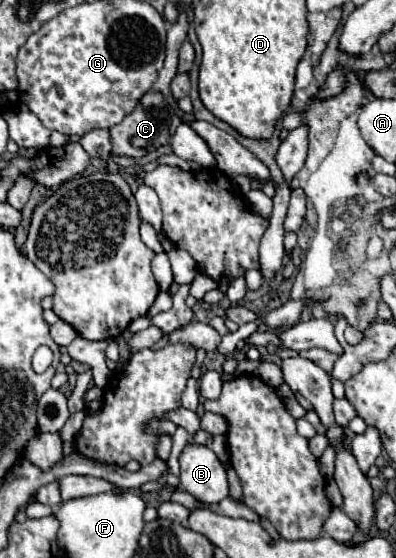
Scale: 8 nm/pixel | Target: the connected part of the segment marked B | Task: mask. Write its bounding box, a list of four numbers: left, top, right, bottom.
[180,445,228,503]

